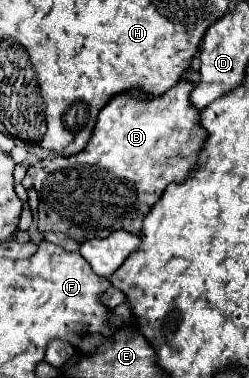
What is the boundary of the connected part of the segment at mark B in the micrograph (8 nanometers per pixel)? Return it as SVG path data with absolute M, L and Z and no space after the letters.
M178 82L162 96L146 98L138 92L118 94L112 98L98 114L98 122L88 146L76 156L56 156L50 154L44 160L28 166L28 174L34 180L34 188L38 192L38 230L46 232L62 232L76 242L104 238L114 230L126 230L138 234L142 228L144 216L152 210L152 206L160 200L166 186L176 182L184 182L196 164L198 150L206 140L204 128L198 124L198 110L190 106L190 82Z

